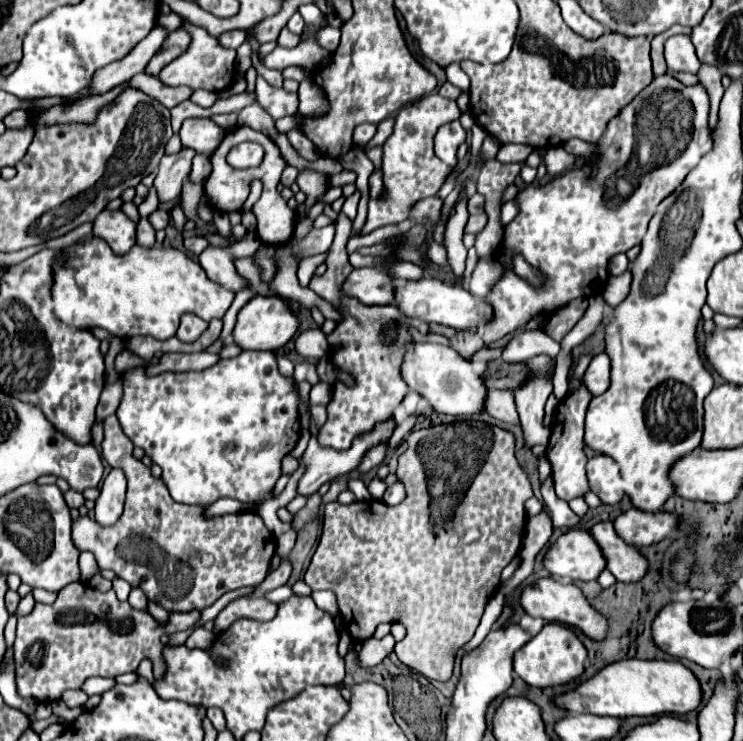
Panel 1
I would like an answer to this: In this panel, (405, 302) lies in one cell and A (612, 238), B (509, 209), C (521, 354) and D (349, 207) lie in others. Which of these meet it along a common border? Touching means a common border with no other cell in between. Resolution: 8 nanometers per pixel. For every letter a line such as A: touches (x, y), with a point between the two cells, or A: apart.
A: touches (493, 312)
B: apart
C: apart
D: apart

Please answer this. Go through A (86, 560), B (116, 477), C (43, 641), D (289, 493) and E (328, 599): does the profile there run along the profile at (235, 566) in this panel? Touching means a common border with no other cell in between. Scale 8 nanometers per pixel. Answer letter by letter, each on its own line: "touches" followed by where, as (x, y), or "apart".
A: touches (93, 556)
B: touches (124, 499)
C: touches (185, 611)
D: touches (265, 524)
E: apart

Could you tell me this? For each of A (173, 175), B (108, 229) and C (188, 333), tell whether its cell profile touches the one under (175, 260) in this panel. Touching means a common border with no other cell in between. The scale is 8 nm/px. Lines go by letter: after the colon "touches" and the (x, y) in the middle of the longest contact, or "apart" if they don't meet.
A: apart
B: touches (111, 247)
C: touches (191, 314)

